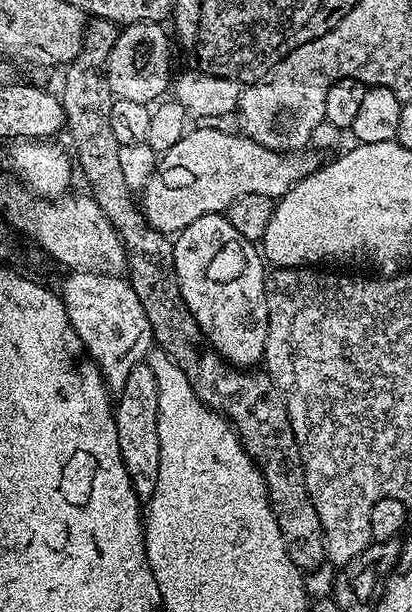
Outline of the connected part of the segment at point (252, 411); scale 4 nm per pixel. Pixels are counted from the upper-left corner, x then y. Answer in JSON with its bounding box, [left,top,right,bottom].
[60,18,326,569]

